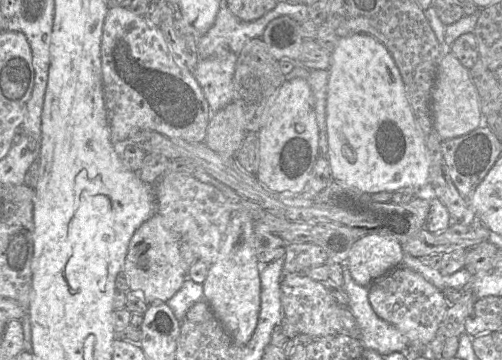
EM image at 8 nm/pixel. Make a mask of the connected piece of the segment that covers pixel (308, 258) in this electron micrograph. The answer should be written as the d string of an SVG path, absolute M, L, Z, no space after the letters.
M312 243L287 244L283 259L283 275L304 273L312 267L328 263L326 251Z

